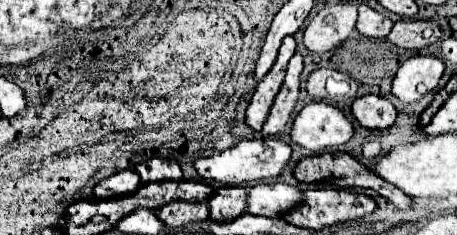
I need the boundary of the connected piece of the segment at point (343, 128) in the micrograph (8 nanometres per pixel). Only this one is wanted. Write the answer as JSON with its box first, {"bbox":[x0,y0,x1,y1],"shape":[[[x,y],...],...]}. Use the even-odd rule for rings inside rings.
{"bbox":[290,101,352,153],"shape":[[[318,101],[306,105],[296,115],[290,139],[292,143],[308,149],[310,153],[324,153],[326,149],[346,143],[352,133],[352,123],[338,107],[326,101]]]}

